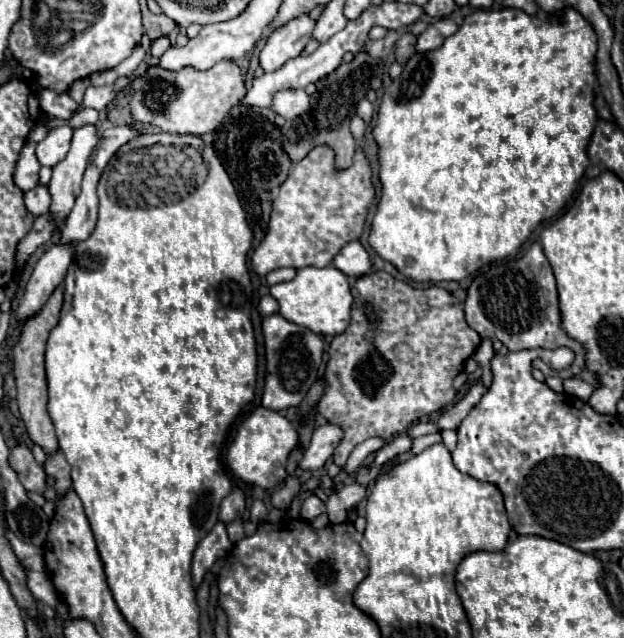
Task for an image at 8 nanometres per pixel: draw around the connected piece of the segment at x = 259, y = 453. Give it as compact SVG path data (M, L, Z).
M257 407L239 425L225 459L227 459L227 465L233 469L233 473L241 477L245 483L259 485L263 489L275 489L287 477L287 471L285 471L287 457L291 449L297 445L297 441L299 441L297 431L283 415L279 415L277 411L265 409L265 407Z

